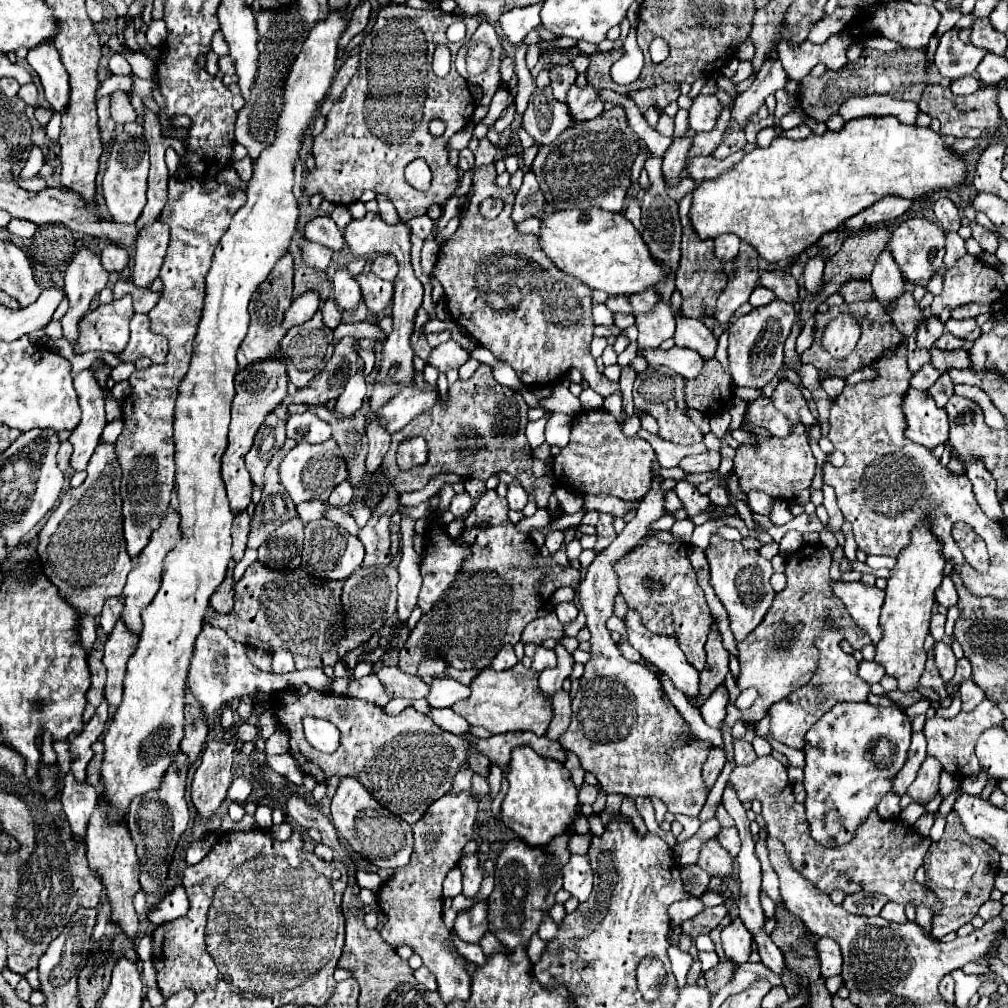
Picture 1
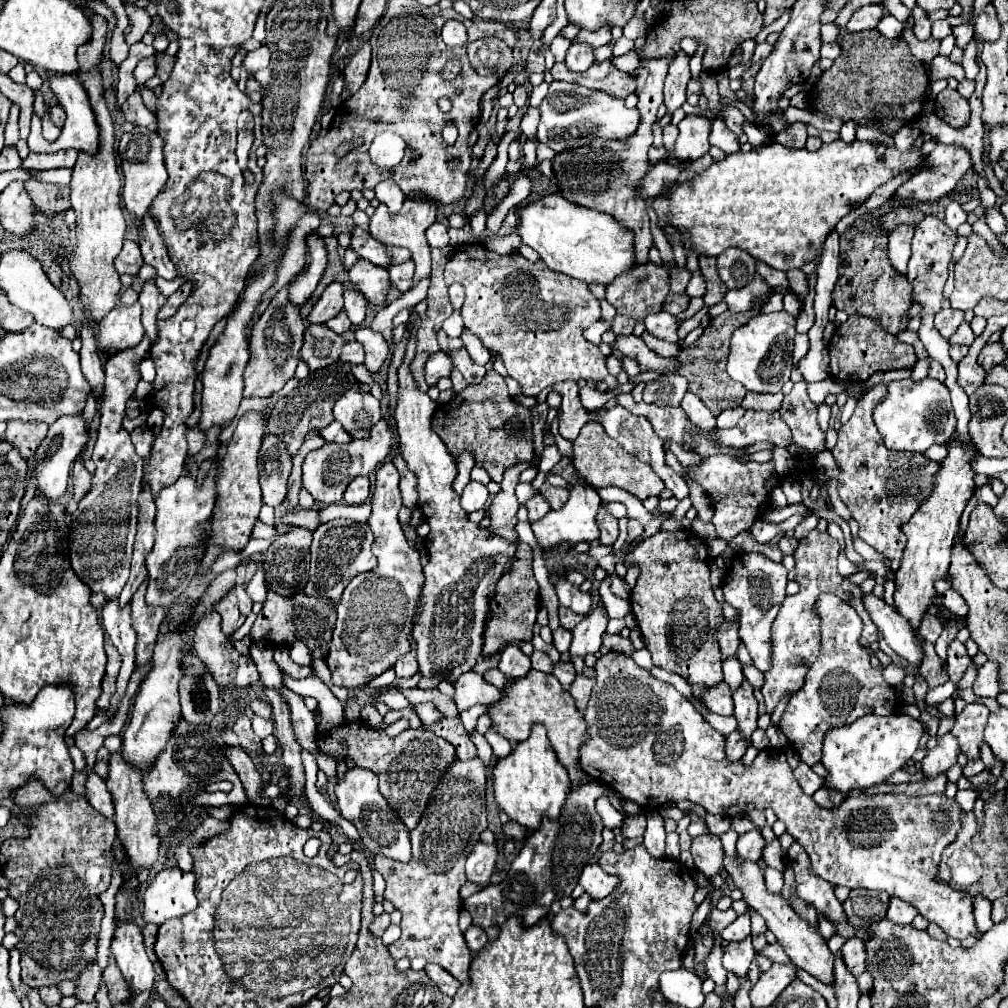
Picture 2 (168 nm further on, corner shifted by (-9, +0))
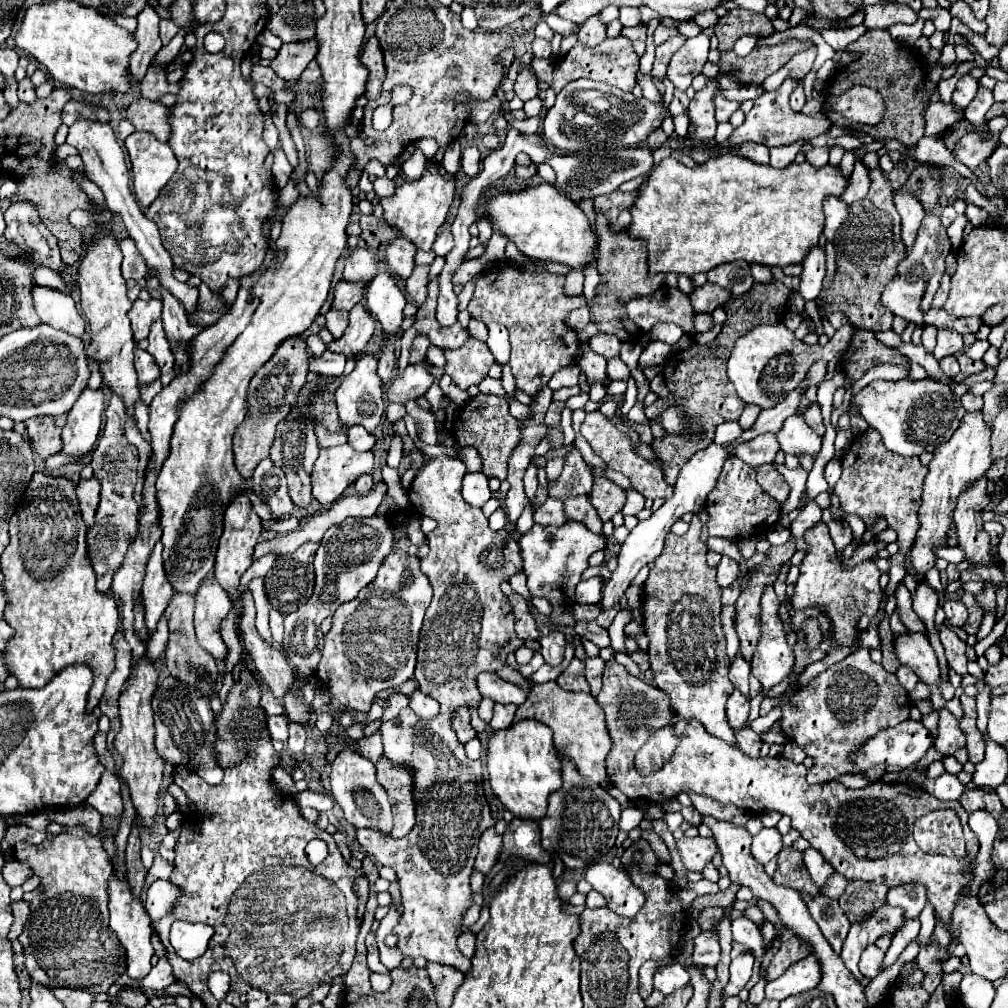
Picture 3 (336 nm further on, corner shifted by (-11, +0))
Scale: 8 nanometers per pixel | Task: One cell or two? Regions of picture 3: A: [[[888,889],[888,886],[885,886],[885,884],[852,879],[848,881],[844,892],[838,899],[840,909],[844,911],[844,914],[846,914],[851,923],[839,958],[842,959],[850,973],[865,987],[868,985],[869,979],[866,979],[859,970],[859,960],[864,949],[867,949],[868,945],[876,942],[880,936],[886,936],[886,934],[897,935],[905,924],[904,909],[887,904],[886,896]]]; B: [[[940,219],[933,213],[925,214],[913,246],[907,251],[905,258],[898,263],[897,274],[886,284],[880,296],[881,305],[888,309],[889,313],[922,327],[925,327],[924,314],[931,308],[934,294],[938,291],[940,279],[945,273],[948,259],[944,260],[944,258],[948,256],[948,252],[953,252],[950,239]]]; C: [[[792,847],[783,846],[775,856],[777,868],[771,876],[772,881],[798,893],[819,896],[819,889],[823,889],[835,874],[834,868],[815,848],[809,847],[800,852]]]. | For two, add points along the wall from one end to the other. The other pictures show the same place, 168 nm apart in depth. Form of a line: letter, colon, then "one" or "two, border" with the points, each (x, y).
A: two, border (886, 903), (858, 921), (851, 923)
B: one
C: two, border (803, 852), (803, 863), (818, 889)

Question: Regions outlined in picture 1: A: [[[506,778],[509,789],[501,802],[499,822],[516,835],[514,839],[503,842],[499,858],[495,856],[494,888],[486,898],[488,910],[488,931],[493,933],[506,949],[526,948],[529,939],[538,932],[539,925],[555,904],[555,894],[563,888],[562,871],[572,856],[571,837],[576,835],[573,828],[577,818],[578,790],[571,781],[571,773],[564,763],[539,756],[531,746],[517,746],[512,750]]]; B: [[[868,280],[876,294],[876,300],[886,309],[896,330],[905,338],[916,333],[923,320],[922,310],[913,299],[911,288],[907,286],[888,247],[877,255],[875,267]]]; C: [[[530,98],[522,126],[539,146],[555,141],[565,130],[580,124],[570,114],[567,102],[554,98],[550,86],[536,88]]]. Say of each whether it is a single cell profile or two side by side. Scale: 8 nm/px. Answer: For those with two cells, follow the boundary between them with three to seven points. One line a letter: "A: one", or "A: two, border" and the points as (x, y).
A: two, border (572, 828), (554, 836), (544, 845), (527, 844), (516, 837)
B: two, border (907, 286), (902, 294), (886, 309)
C: one

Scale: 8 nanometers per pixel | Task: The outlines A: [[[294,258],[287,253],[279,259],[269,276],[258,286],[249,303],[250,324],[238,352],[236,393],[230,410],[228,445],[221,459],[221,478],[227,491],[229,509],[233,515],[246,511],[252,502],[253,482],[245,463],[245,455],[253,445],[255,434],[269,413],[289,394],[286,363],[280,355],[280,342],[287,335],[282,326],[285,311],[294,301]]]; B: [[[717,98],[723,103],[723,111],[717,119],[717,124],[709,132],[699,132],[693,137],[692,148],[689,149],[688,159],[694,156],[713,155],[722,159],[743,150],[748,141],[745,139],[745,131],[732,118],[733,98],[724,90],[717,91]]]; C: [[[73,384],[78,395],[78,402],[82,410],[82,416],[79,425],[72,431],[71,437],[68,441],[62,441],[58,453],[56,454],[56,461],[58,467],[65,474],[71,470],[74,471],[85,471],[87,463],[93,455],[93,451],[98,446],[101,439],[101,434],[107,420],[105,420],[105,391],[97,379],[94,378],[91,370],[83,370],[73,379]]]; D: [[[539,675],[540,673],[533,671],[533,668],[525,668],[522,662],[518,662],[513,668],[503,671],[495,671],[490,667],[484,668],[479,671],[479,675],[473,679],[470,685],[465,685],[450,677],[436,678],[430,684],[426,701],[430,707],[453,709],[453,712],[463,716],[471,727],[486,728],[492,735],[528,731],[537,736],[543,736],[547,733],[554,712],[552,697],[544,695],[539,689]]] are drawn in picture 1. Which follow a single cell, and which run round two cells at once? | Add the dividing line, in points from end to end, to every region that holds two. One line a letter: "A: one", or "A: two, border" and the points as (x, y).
A: two, border (281, 357), (250, 363), (238, 369)
B: two, border (731, 118), (725, 124), (721, 133), (721, 140), (713, 150), (713, 154)
C: two, border (67, 441), (71, 445), (70, 469)
D: two, border (470, 685), (468, 696), (457, 701), (452, 708)

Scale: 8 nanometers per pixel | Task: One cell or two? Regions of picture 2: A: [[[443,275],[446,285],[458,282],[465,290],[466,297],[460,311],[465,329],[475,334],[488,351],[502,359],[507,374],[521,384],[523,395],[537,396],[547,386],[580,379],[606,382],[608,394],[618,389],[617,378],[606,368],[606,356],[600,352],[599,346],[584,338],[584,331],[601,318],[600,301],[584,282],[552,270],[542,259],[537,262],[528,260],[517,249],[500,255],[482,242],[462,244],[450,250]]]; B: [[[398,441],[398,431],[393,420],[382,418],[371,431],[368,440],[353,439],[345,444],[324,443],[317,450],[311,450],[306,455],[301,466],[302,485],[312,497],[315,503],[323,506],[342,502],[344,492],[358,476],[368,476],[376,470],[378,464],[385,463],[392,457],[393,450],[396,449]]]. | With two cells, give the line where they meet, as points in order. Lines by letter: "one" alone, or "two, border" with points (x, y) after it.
A: one
B: one

